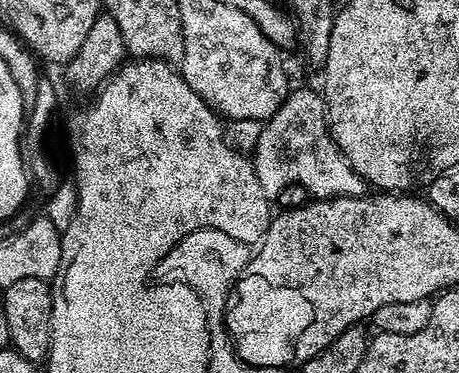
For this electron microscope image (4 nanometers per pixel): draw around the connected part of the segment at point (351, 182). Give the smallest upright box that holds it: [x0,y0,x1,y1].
[252,88,368,199]

